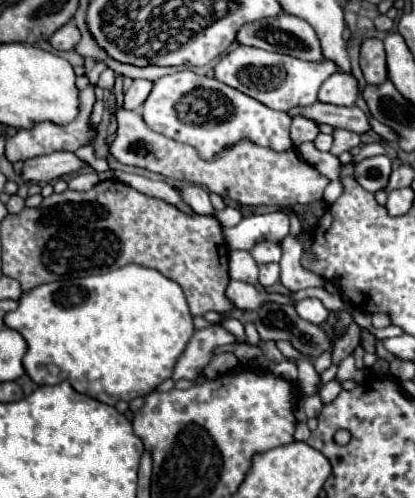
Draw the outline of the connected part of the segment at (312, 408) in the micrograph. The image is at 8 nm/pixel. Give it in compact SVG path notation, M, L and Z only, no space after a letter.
M311 395L311 397L303 399L303 411L305 411L307 417L317 417L321 407L323 407L323 403L321 403L319 395Z

